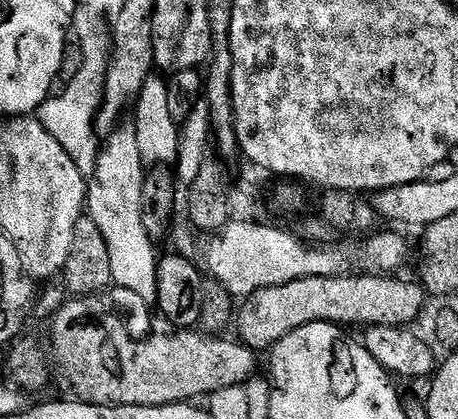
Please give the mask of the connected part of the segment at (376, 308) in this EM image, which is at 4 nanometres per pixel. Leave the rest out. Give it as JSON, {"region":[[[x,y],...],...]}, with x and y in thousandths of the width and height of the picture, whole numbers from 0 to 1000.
{"region":[[[786,652],[760,661],[692,661],[690,666],[646,666],[638,675],[620,675],[611,685],[576,685],[576,695],[559,695],[548,709],[526,721],[515,747],[517,802],[528,821],[557,838],[587,835],[611,809],[620,809],[638,790],[686,766],[714,766],[718,776],[873,776],[902,778],[904,764],[921,747],[934,721],[934,702],[910,668],[876,671],[869,656],[810,656]]]}

